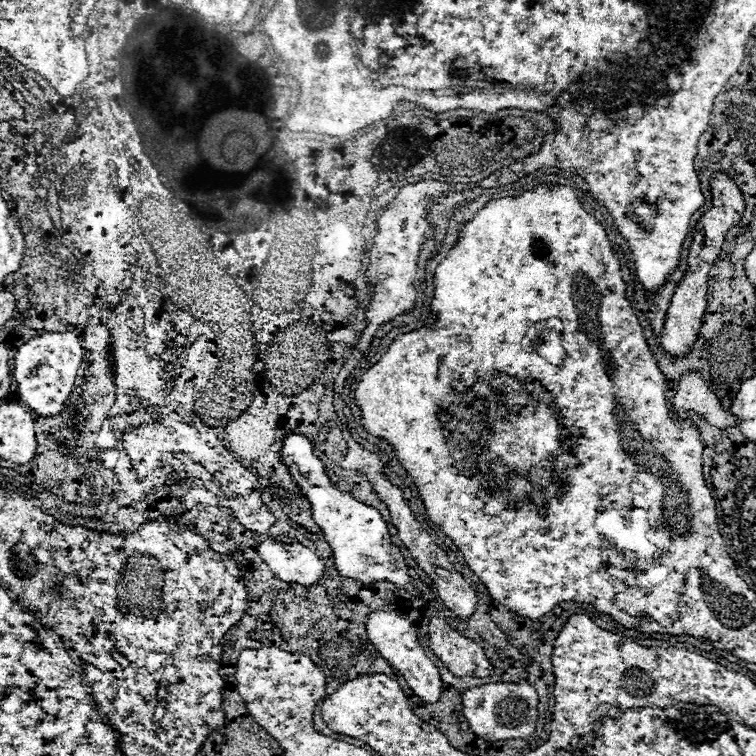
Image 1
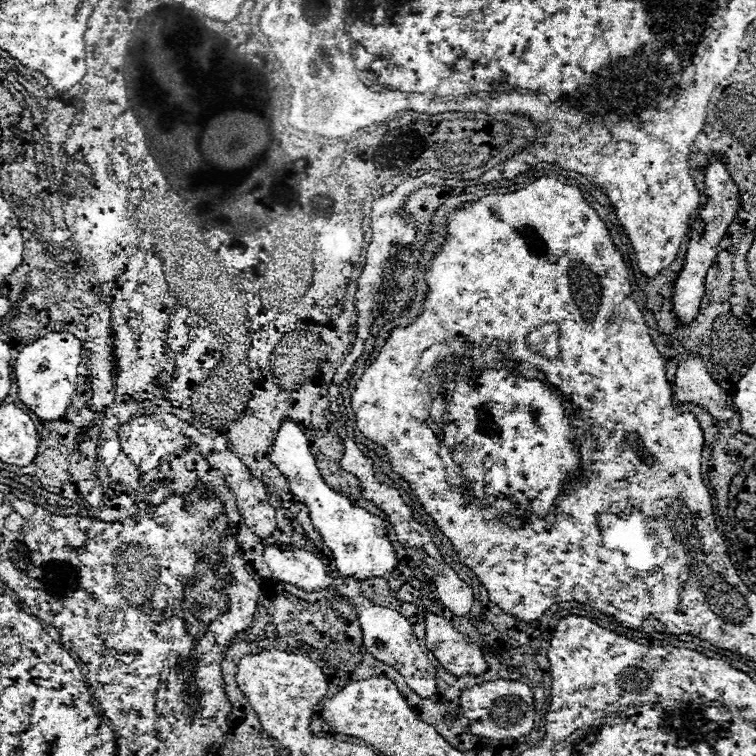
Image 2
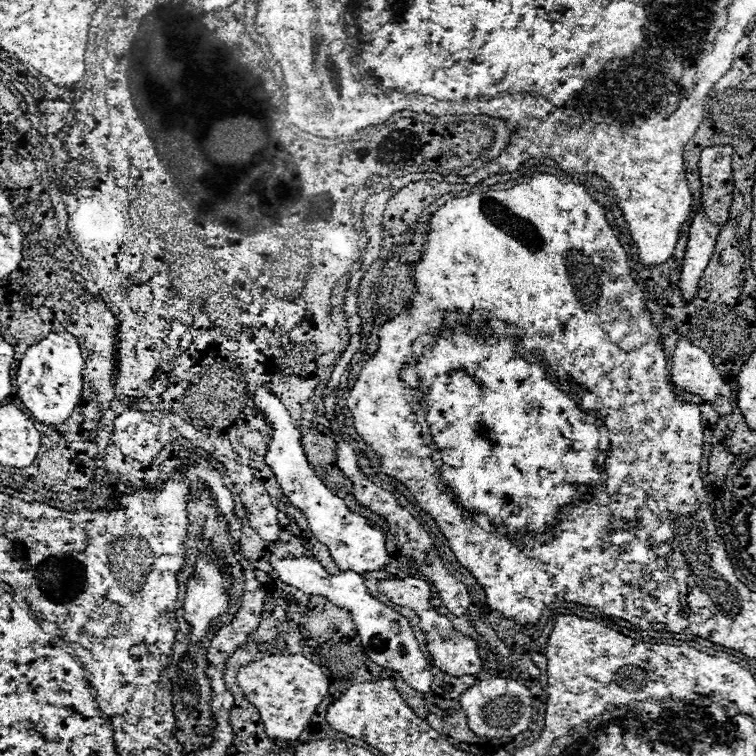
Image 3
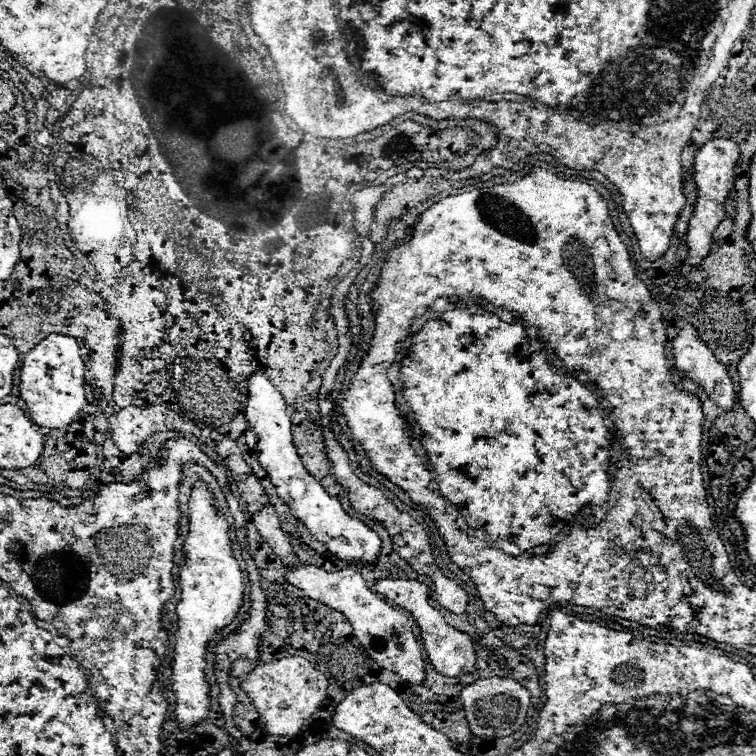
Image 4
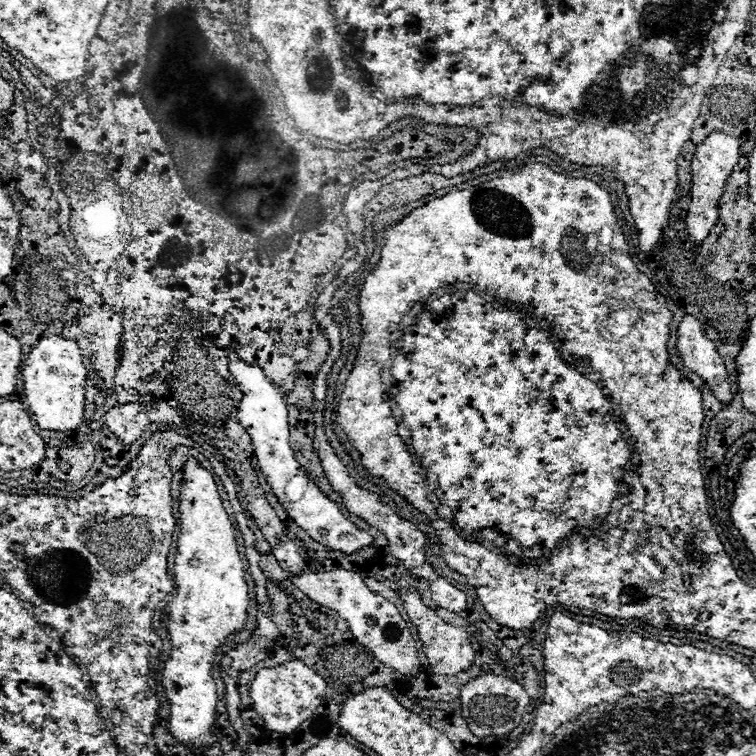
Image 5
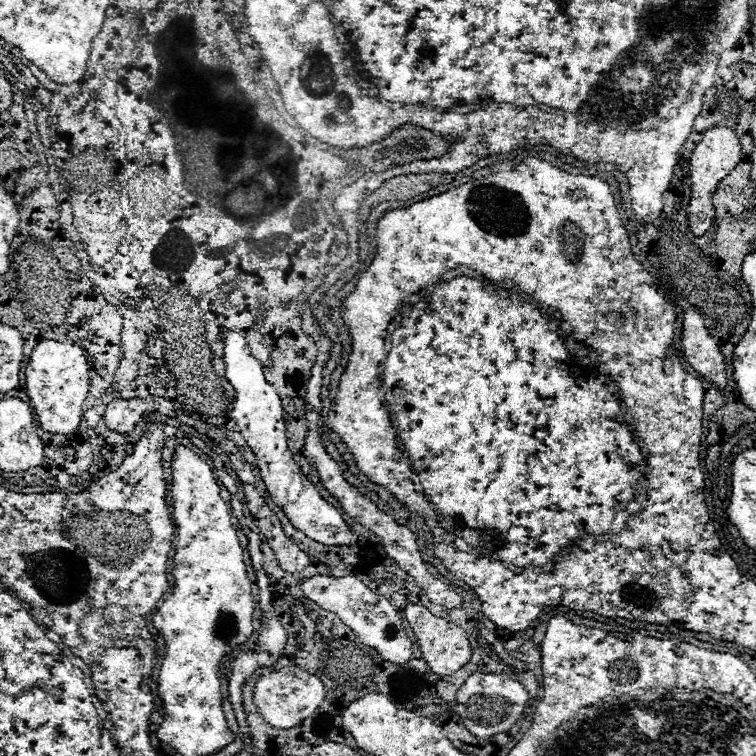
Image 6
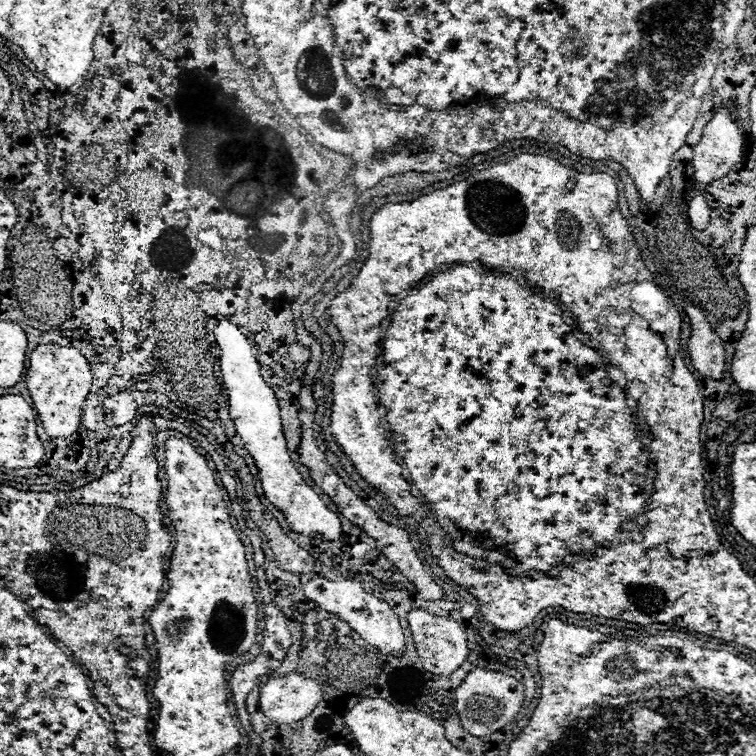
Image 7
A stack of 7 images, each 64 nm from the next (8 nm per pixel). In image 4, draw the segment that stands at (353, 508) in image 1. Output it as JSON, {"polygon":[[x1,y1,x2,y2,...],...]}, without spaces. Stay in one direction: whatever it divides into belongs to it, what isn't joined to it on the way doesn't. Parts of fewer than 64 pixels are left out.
{"polygon":[[254,372,248,378,244,420,248,422,250,430,258,436,260,466,266,468,268,480,276,486,278,496,290,506,290,512,308,528,308,532,318,542,326,544,328,550,340,560,364,560,368,564,376,562,382,546,378,534,364,526,360,520,350,518,342,504,336,498,332,498,312,474,308,474,292,444,292,420,288,416,286,402,262,372]]}

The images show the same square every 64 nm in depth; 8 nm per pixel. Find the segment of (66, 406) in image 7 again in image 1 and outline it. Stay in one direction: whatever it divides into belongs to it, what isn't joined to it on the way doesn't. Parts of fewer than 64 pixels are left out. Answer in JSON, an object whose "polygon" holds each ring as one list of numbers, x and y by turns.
{"polygon":[[46,332,42,336,28,340,26,344,22,344,18,348,16,358,14,358,14,380,18,382,20,400,24,404,28,404,28,408,34,410,38,416,48,418,48,416,60,414,66,398,74,390,74,380,76,380,76,372,78,372,80,362,82,362,82,346,80,346,80,338,74,332]]}

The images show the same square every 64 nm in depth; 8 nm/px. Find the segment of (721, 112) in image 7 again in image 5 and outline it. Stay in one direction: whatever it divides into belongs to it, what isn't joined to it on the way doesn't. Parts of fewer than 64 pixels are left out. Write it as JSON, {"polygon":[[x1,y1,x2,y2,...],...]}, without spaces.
{"polygon":[[712,132,704,138,704,142,700,142,696,146,696,152,692,156,692,202,688,208,688,216,686,216,686,226,688,226,688,234,694,240,694,244,700,244,710,230,714,228,714,224,718,222,718,198,724,190,724,184,730,176,730,172,734,170,734,166,740,160,740,144,734,136,726,134,726,132]]}

